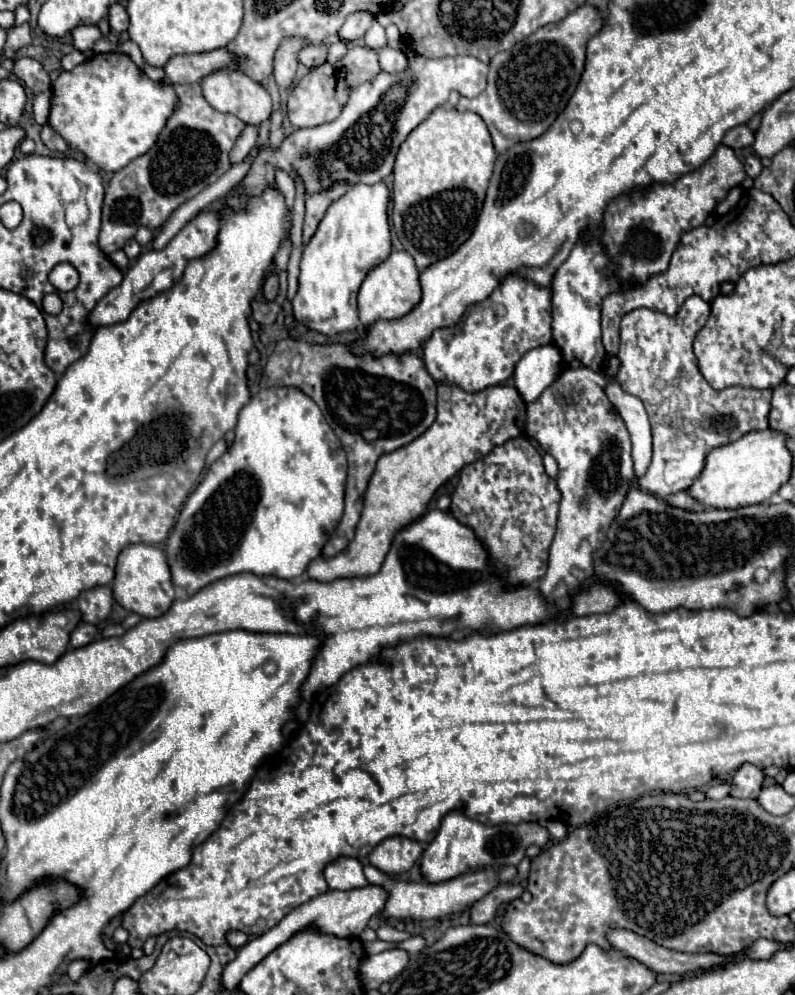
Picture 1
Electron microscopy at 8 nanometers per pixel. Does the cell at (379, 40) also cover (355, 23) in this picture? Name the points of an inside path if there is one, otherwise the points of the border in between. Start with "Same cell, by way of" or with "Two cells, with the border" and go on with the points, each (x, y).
Two cells, with the border (362, 42), (364, 36), (366, 35), (366, 32), (372, 27), (372, 24), (377, 19)

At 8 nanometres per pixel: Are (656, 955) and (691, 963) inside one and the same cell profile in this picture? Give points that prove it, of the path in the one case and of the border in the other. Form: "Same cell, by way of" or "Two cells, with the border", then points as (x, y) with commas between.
Same cell, by way of (663, 964), (688, 965)

